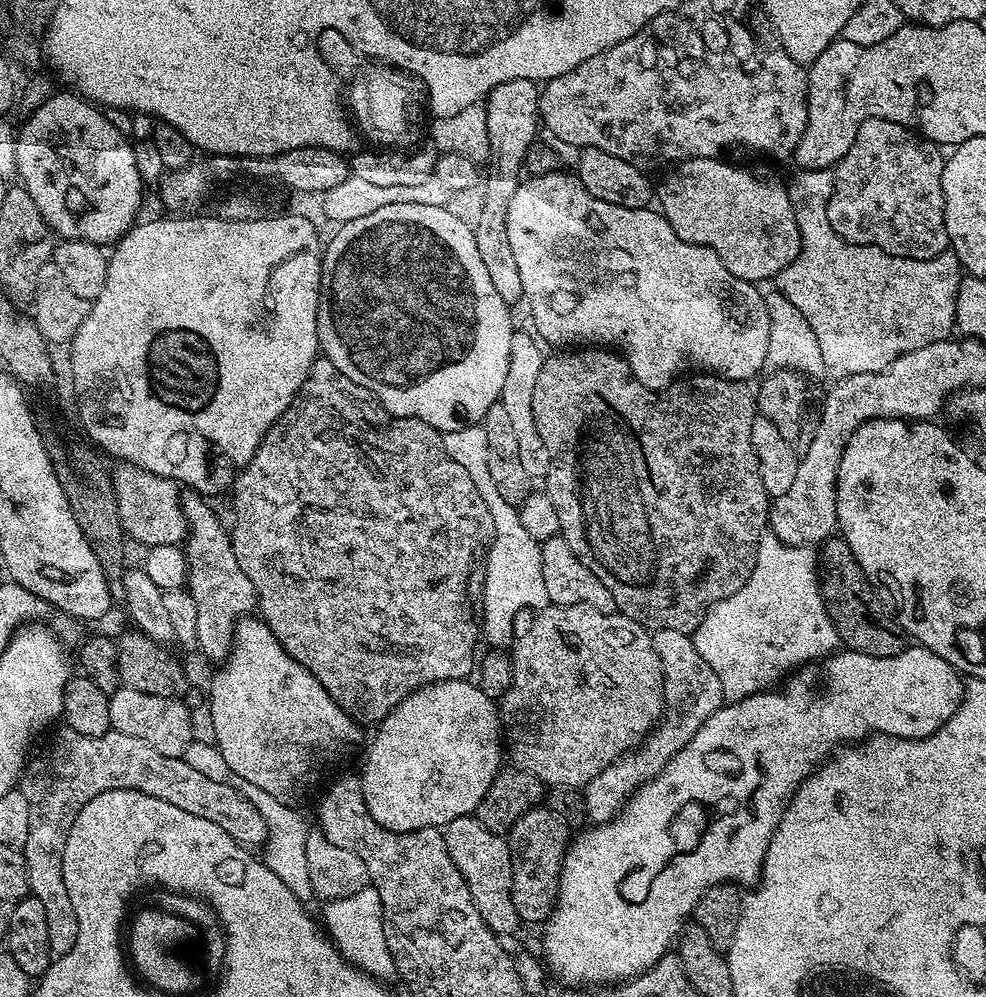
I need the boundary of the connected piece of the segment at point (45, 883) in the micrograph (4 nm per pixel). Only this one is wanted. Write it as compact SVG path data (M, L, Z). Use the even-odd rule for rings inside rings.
M61 727L61 732L52 740L52 749L48 756L33 755L24 765L24 774L20 777L18 790L30 802L30 834L26 834L26 842L22 849L26 862L26 878L28 891L38 902L42 902L42 910L46 910L46 922L53 926L59 924L75 925L74 910L70 906L70 896L66 894L66 886L62 882L62 850L66 846L66 834L78 818L82 806L90 802L98 794L106 794L106 790L138 790L142 794L150 794L150 798L162 798L162 802L170 802L170 806L178 806L178 810L186 810L186 814L198 814L198 818L207 818L214 826L222 826L230 838L234 838L241 846L263 845L268 838L268 826L255 809L234 786L214 782L206 778L201 771L179 756L163 756L154 750L142 738L134 738L130 734L122 734L109 730L101 736L83 736L72 728Z

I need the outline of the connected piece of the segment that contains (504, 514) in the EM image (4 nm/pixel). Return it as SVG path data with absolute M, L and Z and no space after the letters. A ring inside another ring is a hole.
M483 423L471 424L462 430L450 430L443 433L446 454L458 462L470 474L474 486L478 486L478 494L486 502L486 510L490 510L490 518L494 520L492 545L488 547L488 561L484 564L484 606L482 609L482 636L489 640L491 647L504 650L513 643L512 631L516 628L516 615L523 608L539 610L549 607L546 585L542 583L542 558L540 544L530 538L526 528L520 522L517 505L506 502L502 494L498 494L498 486L494 486L494 478L490 478L490 450L486 446L486 430Z

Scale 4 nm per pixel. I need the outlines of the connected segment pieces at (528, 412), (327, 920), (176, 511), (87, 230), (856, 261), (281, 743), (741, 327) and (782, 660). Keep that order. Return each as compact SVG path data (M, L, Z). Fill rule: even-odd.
M520 330L513 331L510 342L510 366L506 366L506 382L502 382L502 394L498 403L506 406L506 415L510 418L510 427L514 429L518 442L518 459L522 461L526 474L530 478L536 478L536 476L544 478L548 474L550 458L546 442L542 442L538 434L538 426L534 422L534 385L544 365L545 353L540 352L541 345L537 337L532 336L527 336Z
M365 885L362 890L349 898L329 900L320 913L325 931L328 932L340 954L349 963L379 980L395 977L395 964L389 947L386 945L384 921L381 914L381 899L372 885Z
M123 462L115 467L111 469L112 488L125 537L129 541L137 540L148 548L179 545L188 535L188 519L184 516L181 493L172 489L175 487L166 486L163 476L156 476L145 468Z
M64 90L42 102L42 106L38 106L38 110L34 110L34 114L23 121L24 129L19 129L16 138L17 177L30 198L34 198L34 206L38 206L44 221L60 240L115 245L133 227L137 219L136 211L144 200L144 184L140 181L136 152L131 142L120 133L119 126L107 120L103 114L97 105L85 100L83 96Z
M806 168L795 174L797 176L792 181L789 179L786 187L800 231L800 253L798 258L794 258L794 262L790 262L790 266L783 268L780 275L775 277L774 284L783 296L790 298L790 302L794 302L794 306L798 306L798 310L802 310L802 318L806 318L806 322L810 322L810 330L814 330L814 338L818 338L818 346L822 349L825 369L829 373L833 372L833 377L836 378L843 378L850 374L862 374L863 372L877 372L890 362L894 362L894 358L898 358L902 354L910 354L910 350L922 350L922 346L930 346L930 342L949 339L956 328L956 299L962 279L960 259L949 250L929 260L912 260L908 256L892 256L872 244L848 243L833 230L828 221L828 203L834 186L833 169L810 170Z
M249 614L236 622L236 628L232 631L232 647L219 668L220 673L213 678L206 697L216 735L216 748L235 774L251 785L266 790L274 798L287 801L296 784L314 775L319 768L326 767L331 760L338 759L359 742L361 725L352 713L329 694L326 686L322 686L322 682L318 682L306 666L286 654L263 619Z
M557 170L550 174L521 179L517 192L510 200L509 208L506 210L506 235L518 264L519 277L524 283L526 303L528 302L532 307L533 322L544 324L540 332L538 331L539 339L545 345L548 343L560 344L556 346L603 346L609 350L615 350L623 356L632 373L638 378L638 382L642 382L642 386L655 392L663 392L677 377L689 370L699 370L704 374L745 382L751 381L753 379L751 376L759 377L765 371L766 346L770 346L770 318L764 305L761 289L756 289L759 287L755 283L730 274L730 270L726 270L722 258L718 258L714 250L678 238L678 234L674 234L674 230L659 211L651 207L610 206L610 202L602 202L594 198L594 194L590 194L586 186L582 186L582 182L575 174L571 171L564 171Z
M771 534L761 536L756 551L756 565L746 586L742 586L738 594L730 594L730 598L715 604L706 618L702 618L695 632L691 633L691 637L698 654L702 654L710 670L718 674L718 682L722 682L722 694L728 702L771 689L789 675L793 666L810 664L837 651L840 636L830 622L820 593L817 553L811 547L795 548L783 544Z

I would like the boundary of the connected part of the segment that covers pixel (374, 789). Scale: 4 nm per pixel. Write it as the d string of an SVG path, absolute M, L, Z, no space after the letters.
M471 679L443 680L414 690L386 719L379 721L376 730L376 737L373 738L372 745L368 748L368 757L364 760L364 769L359 769L358 775L366 802L366 810L370 810L374 822L386 826L386 830L416 832L420 828L443 829L444 825L454 822L454 818L473 815L477 806L482 802L482 798L486 798L486 790L490 790L494 778L502 771L502 763L500 764L500 752L502 756L501 709L498 707L497 701L486 698L486 694L482 694L479 683L473 682Z

